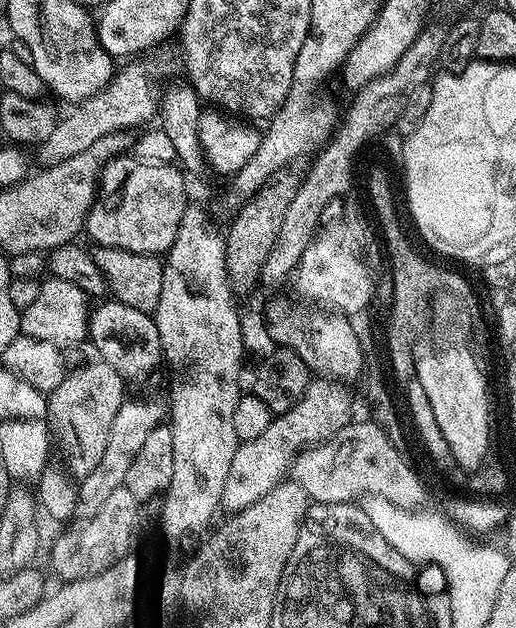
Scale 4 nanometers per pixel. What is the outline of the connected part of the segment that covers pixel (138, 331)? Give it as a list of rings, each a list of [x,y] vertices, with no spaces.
[[[103,300],[96,306],[99,307],[90,311],[87,320],[87,337],[90,345],[95,345],[95,350],[99,353],[96,355],[115,369],[124,383],[145,381],[154,372],[155,365],[164,361],[154,317],[145,312],[137,312],[137,308],[129,308],[129,304],[114,300]]]

